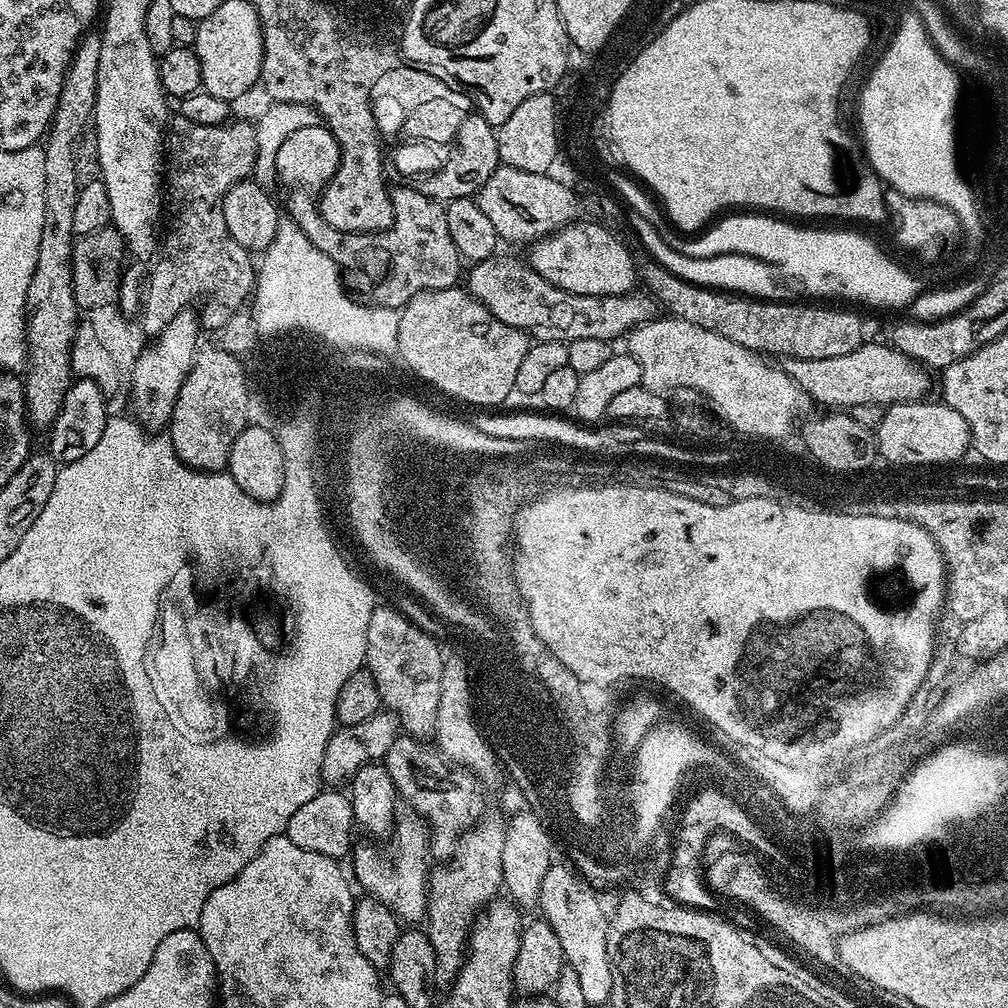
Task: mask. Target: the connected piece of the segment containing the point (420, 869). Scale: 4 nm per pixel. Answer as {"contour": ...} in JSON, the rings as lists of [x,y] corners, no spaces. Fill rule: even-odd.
{"contour":[[[408,814],[408,817],[397,819],[396,830],[392,833],[387,842],[364,842],[368,844],[357,843],[350,853],[352,860],[351,875],[356,875],[355,883],[364,887],[363,891],[372,896],[378,902],[382,902],[391,912],[401,921],[425,919],[428,910],[428,877],[430,875],[430,829],[415,814]]]}

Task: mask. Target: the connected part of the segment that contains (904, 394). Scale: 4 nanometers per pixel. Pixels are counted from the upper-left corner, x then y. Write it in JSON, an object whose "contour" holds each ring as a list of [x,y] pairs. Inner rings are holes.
{"contour":[[[865,342],[859,344],[850,354],[838,354],[838,358],[787,358],[783,361],[782,367],[797,386],[804,391],[805,397],[817,405],[828,410],[851,410],[854,406],[874,402],[875,404],[901,404],[911,400],[923,400],[928,393],[929,369],[922,364],[917,364],[906,354],[902,354],[891,343],[871,344]]]}

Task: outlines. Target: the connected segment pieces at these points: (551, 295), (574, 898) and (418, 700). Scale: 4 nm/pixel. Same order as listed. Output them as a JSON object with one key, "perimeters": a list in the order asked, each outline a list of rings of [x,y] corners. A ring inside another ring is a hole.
{"perimeters":[[[[497,254],[489,260],[475,261],[469,267],[472,269],[466,272],[466,291],[482,302],[498,322],[506,322],[506,326],[527,332],[533,341],[602,338],[616,342],[619,336],[620,339],[627,337],[638,325],[657,319],[658,305],[643,291],[633,290],[625,296],[570,294],[546,282],[546,278],[542,278],[531,264],[520,260]]],[[[559,862],[553,863],[540,890],[539,911],[542,919],[558,934],[558,943],[562,945],[567,967],[578,974],[578,982],[582,982],[582,991],[589,1006],[607,1005],[611,998],[608,969],[604,950],[604,923],[602,900],[591,892],[589,885],[571,867],[563,868]]],[[[377,606],[372,612],[372,617],[370,618],[370,626],[368,627],[368,633],[366,634],[366,668],[367,671],[371,672],[374,682],[378,686],[378,694],[380,695],[381,705],[387,711],[391,712],[399,720],[399,727],[403,729],[407,735],[413,738],[421,738],[420,736],[431,737],[436,731],[436,715],[438,714],[438,694],[442,694],[442,670],[444,669],[444,662],[446,659],[445,653],[440,653],[441,645],[438,640],[428,633],[424,633],[422,629],[412,621],[408,621],[404,617],[403,613],[395,606],[389,606],[389,608],[384,608],[384,606]]]]}

